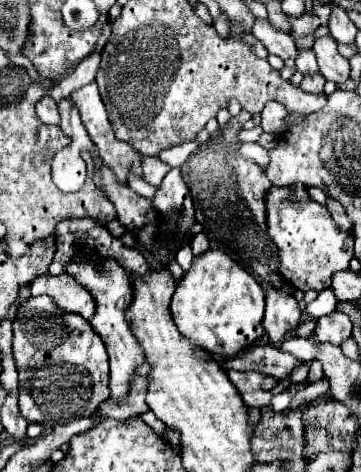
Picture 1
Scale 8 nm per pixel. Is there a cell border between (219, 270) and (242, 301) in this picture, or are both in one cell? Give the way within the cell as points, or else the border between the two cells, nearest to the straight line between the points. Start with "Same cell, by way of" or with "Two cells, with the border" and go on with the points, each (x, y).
Same cell, by way of (224, 295)

